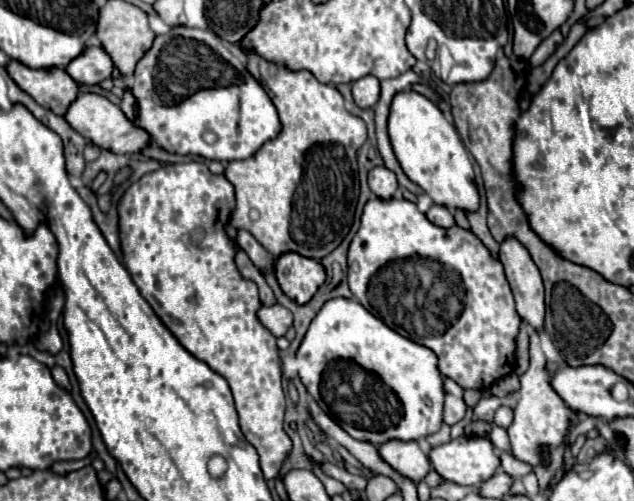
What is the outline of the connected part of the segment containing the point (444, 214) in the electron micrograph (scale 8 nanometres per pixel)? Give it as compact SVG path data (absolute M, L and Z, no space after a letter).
M434 204L434 206L426 212L426 218L428 218L430 222L434 222L436 226L442 226L442 228L454 226L454 216L452 216L452 212L450 212L446 206Z

